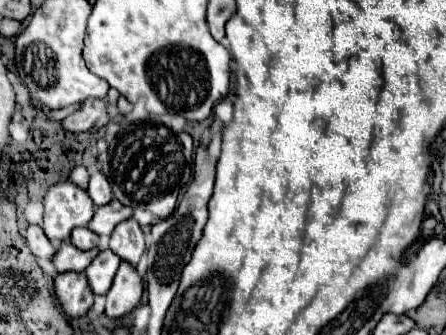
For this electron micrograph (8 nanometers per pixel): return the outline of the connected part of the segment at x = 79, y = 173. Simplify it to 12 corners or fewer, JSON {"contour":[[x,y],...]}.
{"contour":[[83,166],[73,168],[69,180],[85,190],[89,172]]}

